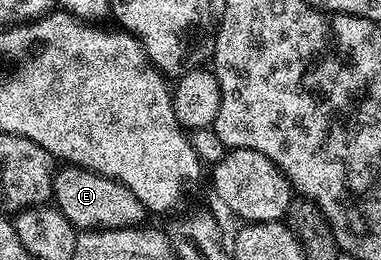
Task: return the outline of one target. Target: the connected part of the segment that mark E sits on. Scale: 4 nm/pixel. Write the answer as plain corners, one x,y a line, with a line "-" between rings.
64,166
52,177
52,200
77,230
134,228
145,223
146,209
126,186
97,172
86,172
75,166

